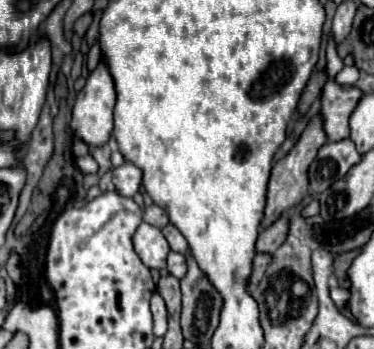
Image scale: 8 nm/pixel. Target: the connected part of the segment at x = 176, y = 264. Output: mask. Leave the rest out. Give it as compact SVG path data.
M171 251L169 257L167 257L167 271L169 271L173 277L181 279L181 277L185 275L185 271L187 271L185 255L183 255L183 253L175 253L175 251Z

